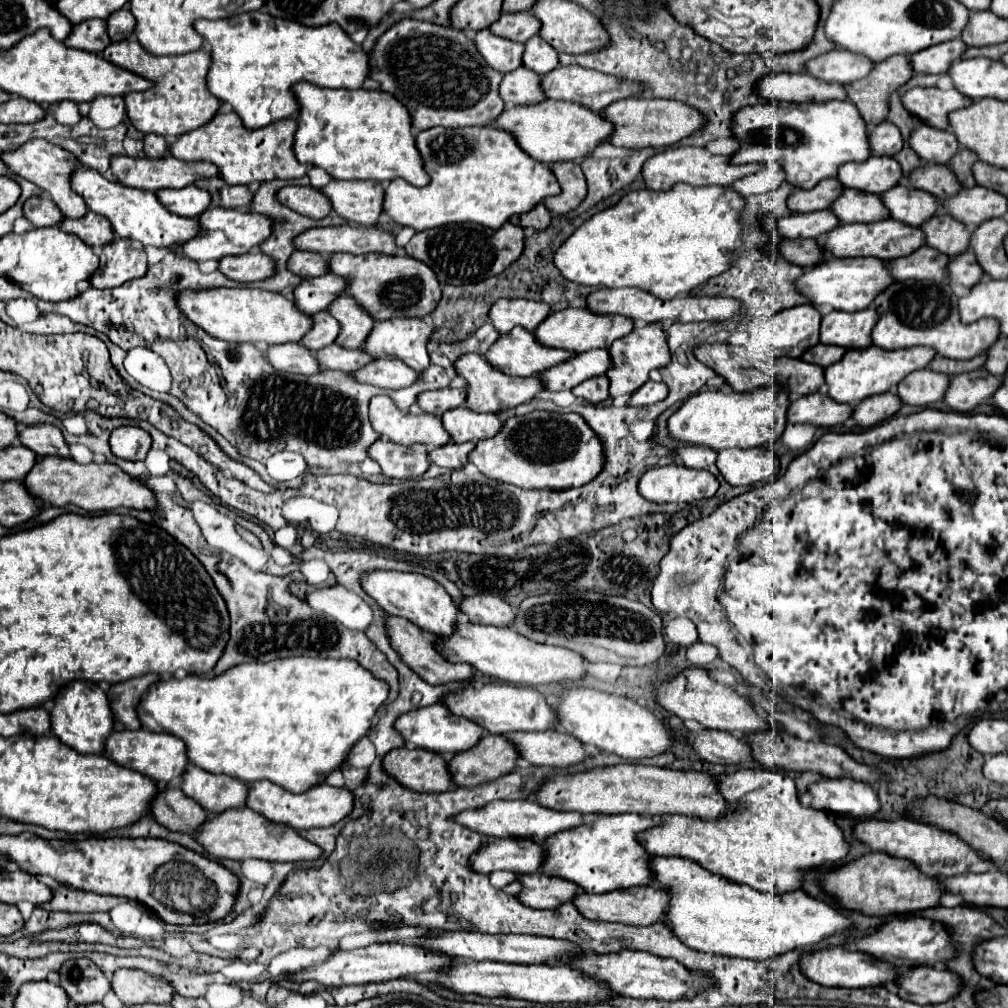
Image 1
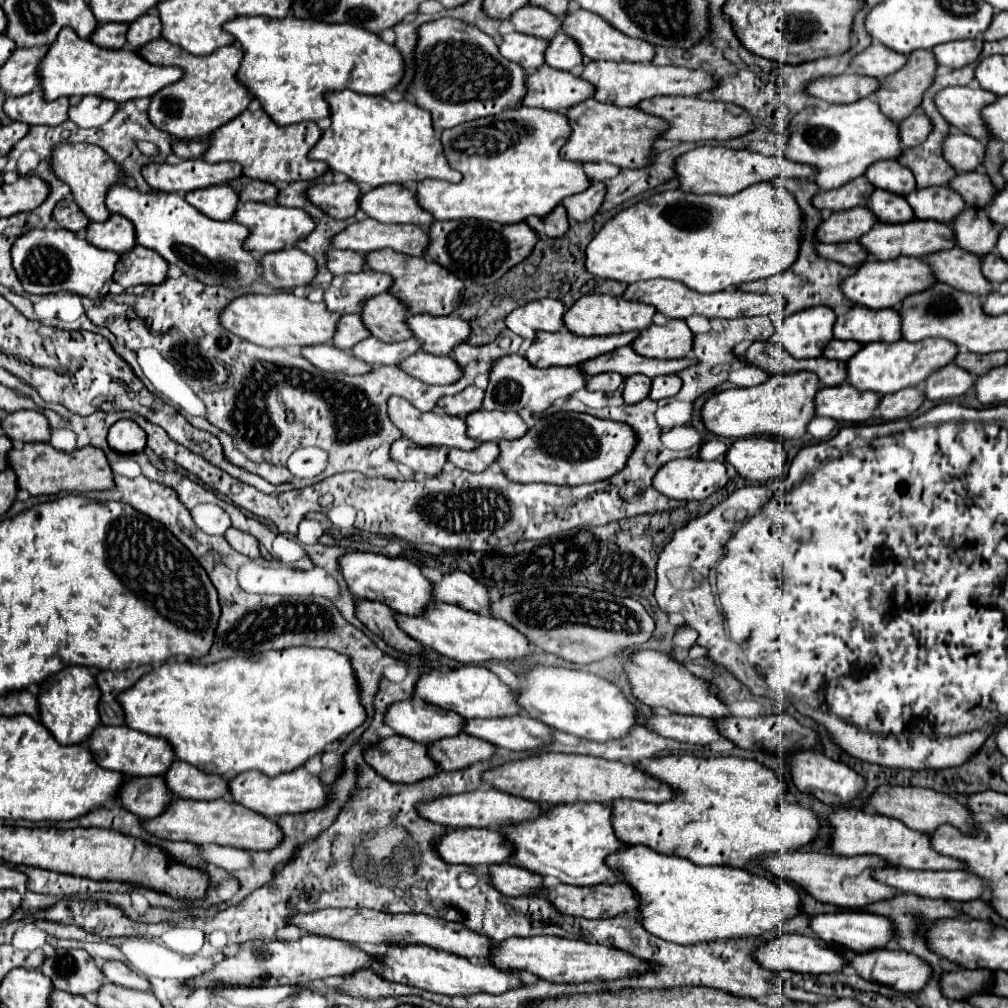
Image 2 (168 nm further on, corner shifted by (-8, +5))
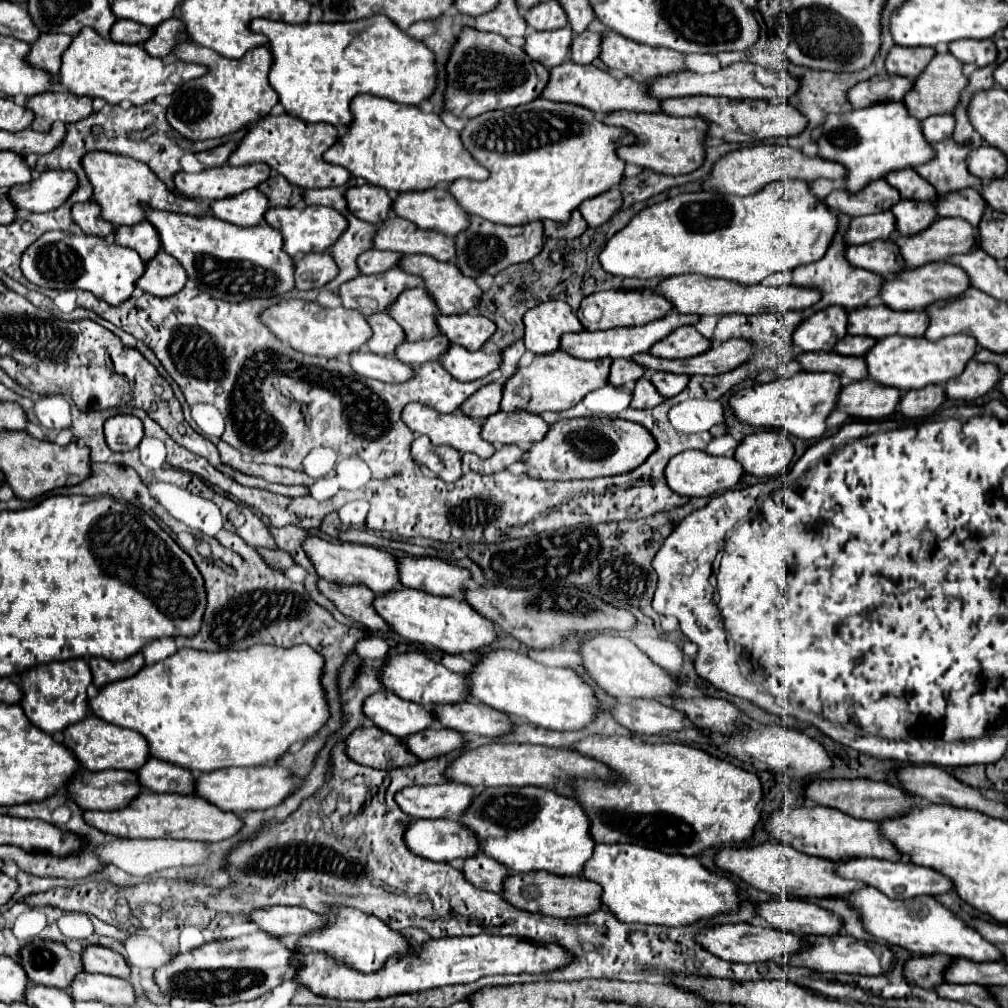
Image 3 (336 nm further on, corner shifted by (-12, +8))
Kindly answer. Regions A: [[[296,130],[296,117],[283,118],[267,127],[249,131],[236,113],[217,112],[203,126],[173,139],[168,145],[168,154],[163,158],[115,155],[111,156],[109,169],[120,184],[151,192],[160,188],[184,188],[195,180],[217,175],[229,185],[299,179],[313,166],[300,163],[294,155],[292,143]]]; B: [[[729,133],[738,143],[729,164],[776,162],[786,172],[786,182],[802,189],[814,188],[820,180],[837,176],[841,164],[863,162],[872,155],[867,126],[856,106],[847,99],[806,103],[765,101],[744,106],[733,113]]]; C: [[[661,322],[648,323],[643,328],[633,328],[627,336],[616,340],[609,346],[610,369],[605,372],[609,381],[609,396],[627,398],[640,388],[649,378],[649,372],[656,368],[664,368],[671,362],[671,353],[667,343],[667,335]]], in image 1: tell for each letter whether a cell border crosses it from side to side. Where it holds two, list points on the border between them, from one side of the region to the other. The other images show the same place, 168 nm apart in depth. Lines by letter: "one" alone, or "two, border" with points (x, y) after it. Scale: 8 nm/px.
A: two, border (168, 154), (184, 160), (210, 161), (216, 167), (219, 174)
B: one
C: one

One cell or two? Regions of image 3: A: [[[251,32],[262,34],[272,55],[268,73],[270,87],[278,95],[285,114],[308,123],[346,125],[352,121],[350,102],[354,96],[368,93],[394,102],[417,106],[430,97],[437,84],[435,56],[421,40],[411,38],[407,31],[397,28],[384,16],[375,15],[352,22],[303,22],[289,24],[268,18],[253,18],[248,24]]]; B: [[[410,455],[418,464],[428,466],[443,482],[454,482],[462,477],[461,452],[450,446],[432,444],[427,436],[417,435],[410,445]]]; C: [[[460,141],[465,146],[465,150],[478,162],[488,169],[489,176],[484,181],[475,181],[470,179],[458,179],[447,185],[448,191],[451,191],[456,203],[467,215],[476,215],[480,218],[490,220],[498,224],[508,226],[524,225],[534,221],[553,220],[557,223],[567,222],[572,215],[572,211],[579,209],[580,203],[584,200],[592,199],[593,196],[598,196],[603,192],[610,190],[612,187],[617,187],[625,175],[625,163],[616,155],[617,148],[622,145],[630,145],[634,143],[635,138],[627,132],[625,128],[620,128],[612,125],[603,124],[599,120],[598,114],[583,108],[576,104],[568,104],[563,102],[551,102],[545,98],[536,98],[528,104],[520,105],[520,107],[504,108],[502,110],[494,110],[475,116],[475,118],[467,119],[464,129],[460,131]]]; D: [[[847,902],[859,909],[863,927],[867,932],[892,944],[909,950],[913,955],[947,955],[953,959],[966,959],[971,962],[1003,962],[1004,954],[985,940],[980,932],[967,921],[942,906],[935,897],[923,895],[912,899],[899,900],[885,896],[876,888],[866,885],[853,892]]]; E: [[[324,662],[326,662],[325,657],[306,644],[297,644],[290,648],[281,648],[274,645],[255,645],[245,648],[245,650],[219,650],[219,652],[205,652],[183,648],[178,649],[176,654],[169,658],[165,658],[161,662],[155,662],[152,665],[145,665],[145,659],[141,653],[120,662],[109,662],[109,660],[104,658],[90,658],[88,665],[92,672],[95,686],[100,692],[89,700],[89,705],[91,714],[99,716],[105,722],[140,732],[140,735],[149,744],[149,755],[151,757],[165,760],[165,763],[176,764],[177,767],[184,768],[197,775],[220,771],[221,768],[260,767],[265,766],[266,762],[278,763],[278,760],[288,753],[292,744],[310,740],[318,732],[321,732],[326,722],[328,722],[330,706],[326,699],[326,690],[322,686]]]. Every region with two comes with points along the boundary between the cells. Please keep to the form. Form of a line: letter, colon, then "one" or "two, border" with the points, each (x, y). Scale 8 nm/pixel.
A: one
B: one
C: one
D: one
E: two, border (145, 665), (134, 675), (117, 679), (99, 689)

